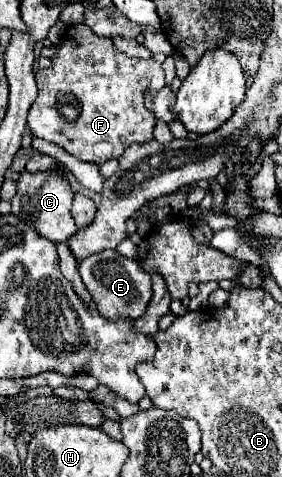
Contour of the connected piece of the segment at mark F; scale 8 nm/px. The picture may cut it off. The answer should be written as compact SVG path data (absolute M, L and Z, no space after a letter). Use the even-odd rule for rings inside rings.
M86 24L70 26L66 32L66 38L56 46L58 56L52 58L54 66L48 70L38 70L36 84L38 84L38 98L30 106L28 112L28 128L36 138L42 138L46 142L54 142L80 158L82 162L92 164L104 164L110 158L120 158L124 150L130 144L146 144L154 140L154 126L156 118L154 114L144 106L144 94L146 90L160 90L164 86L164 70L154 60L138 60L130 58L122 52L118 52L112 46L110 38L96 36ZM78 104L80 114L74 120L68 120L64 116L64 106Z

